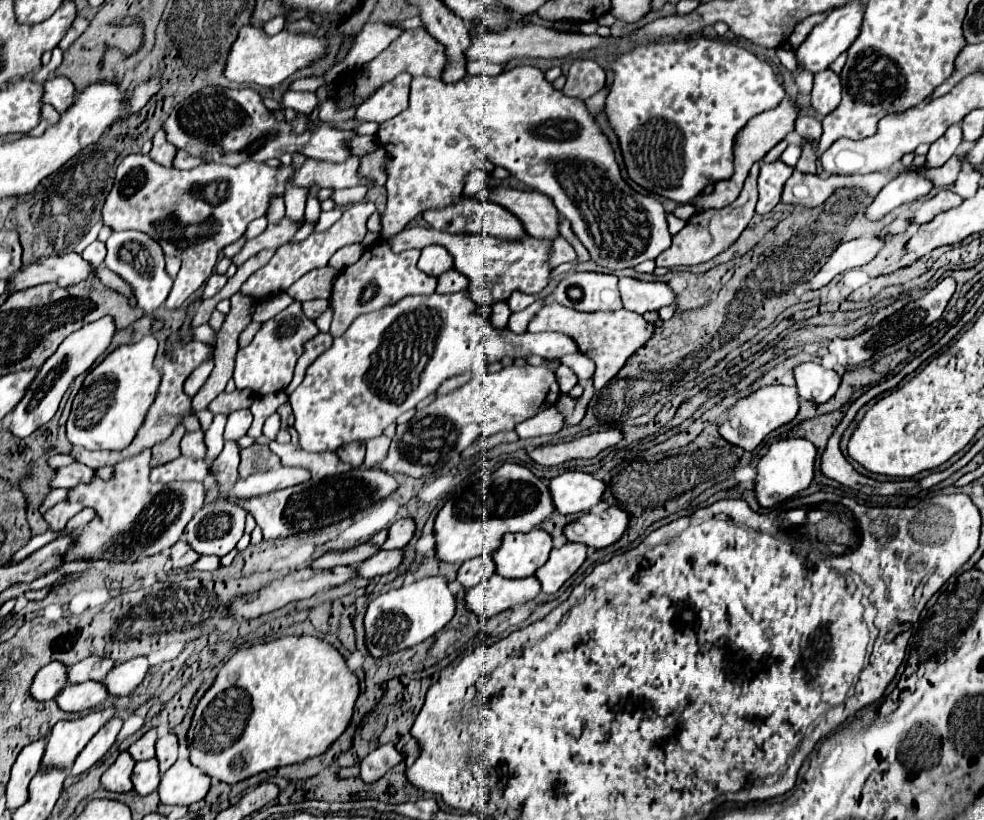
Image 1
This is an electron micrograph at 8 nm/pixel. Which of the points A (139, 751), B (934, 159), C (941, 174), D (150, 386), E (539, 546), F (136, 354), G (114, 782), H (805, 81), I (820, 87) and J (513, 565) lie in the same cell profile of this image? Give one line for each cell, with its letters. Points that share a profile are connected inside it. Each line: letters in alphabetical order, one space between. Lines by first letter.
A
B
C
D F
E J
G
H
I

